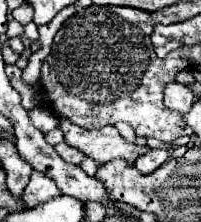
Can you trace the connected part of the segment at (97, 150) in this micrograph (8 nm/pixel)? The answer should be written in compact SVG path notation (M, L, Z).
M61 118L59 128L63 130L63 138L69 146L81 150L87 158L95 160L97 164L103 164L107 160L123 158L129 164L135 164L137 156L147 152L149 146L139 146L133 142L127 142L123 136L119 136L115 126L105 126L97 130L85 130L69 120Z

